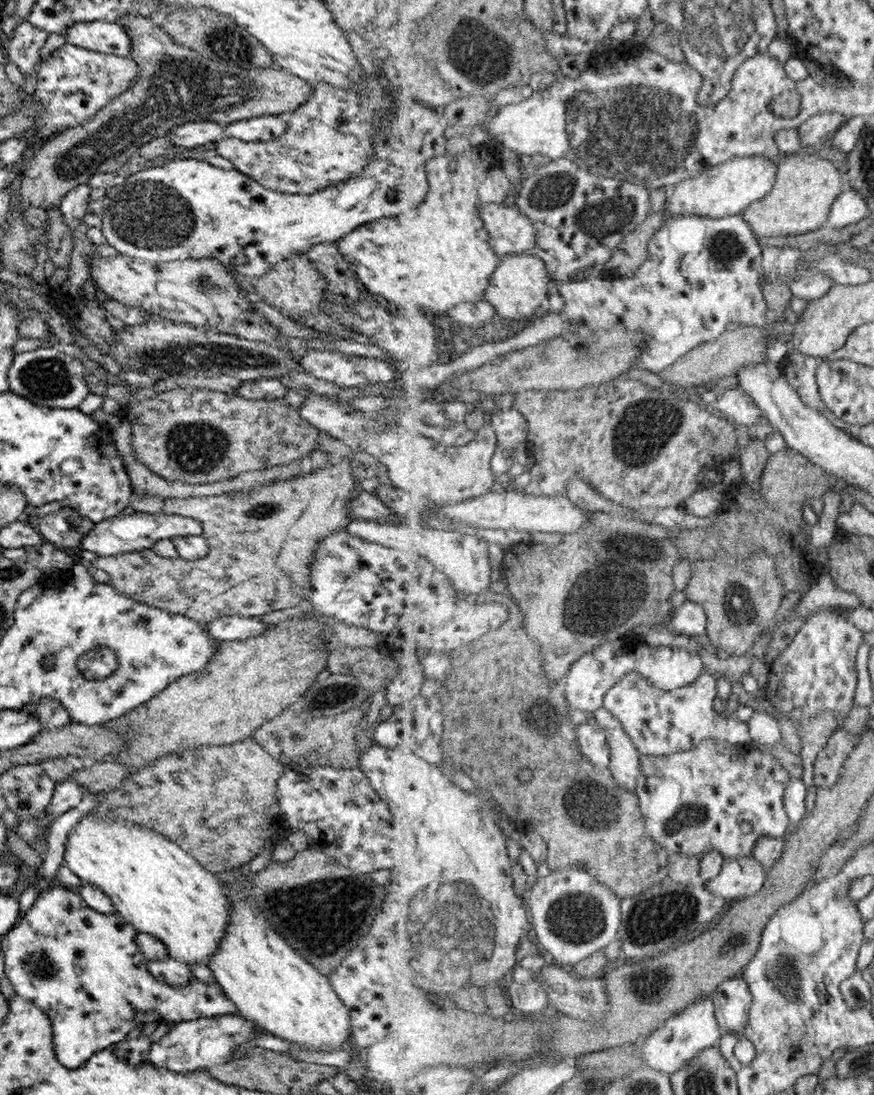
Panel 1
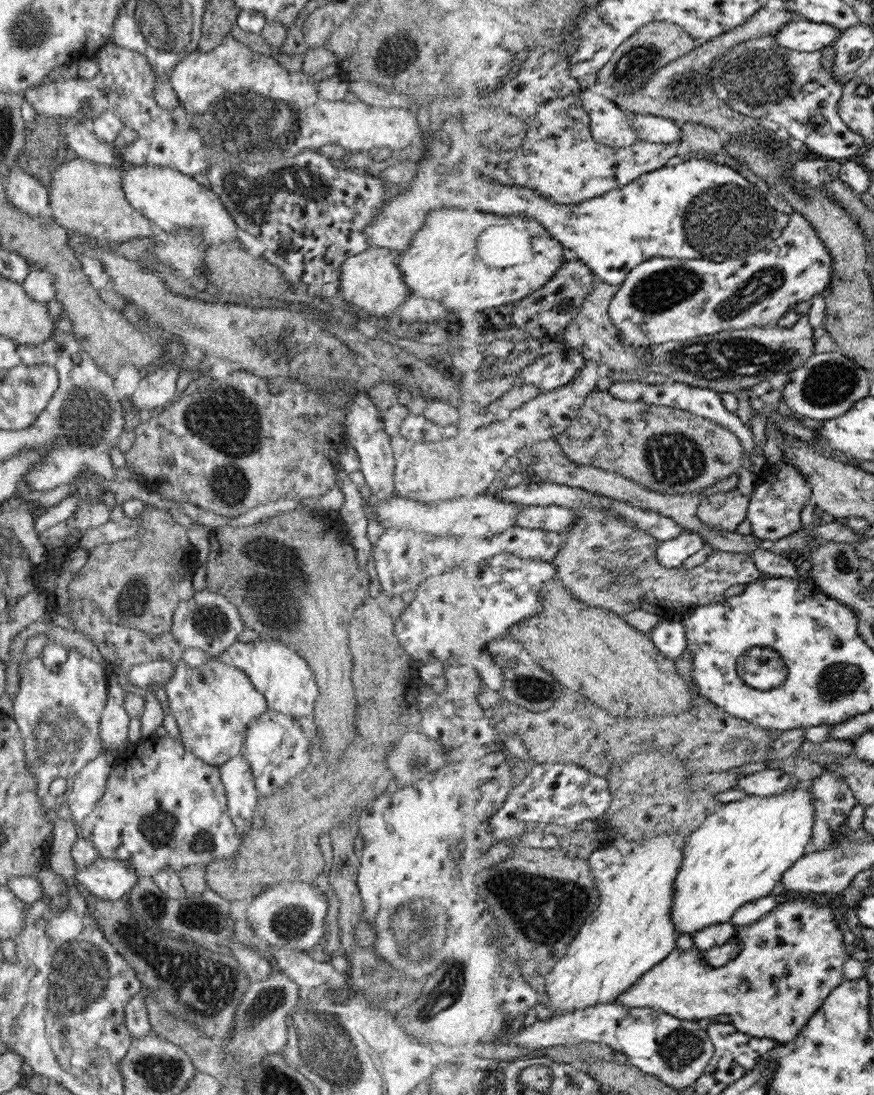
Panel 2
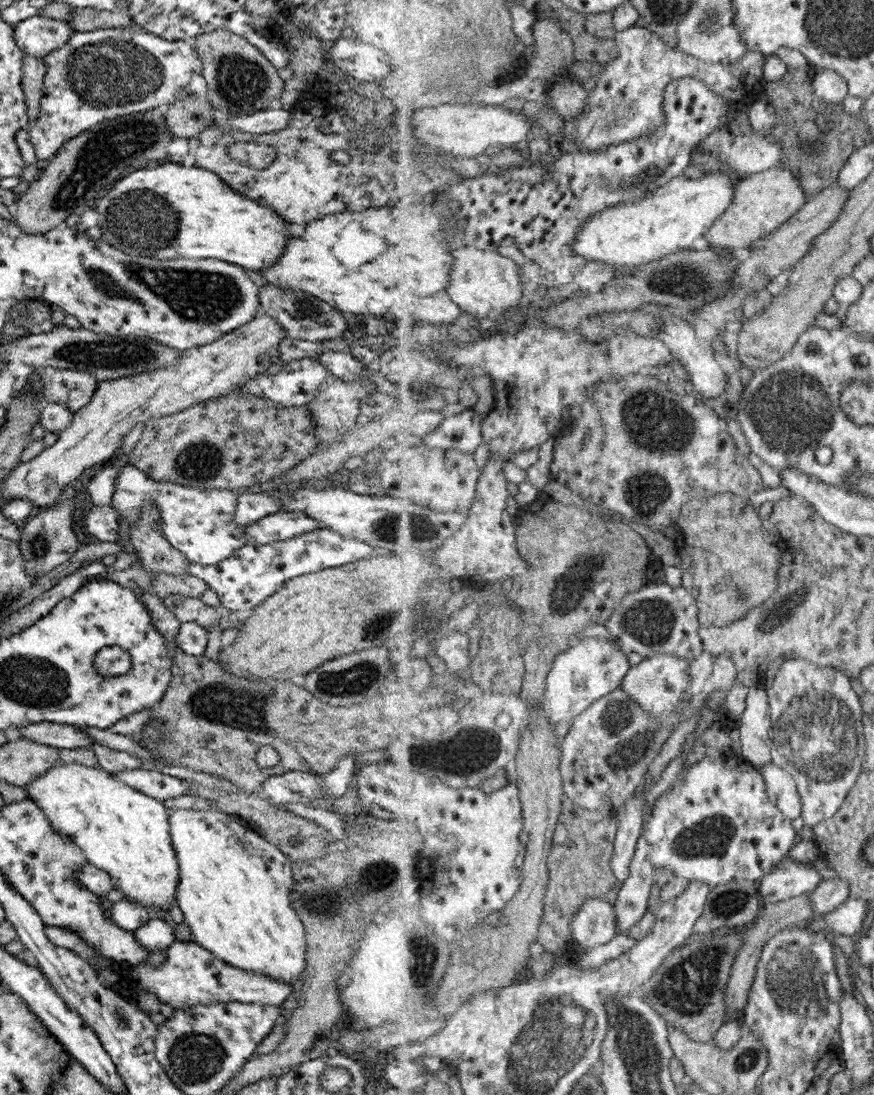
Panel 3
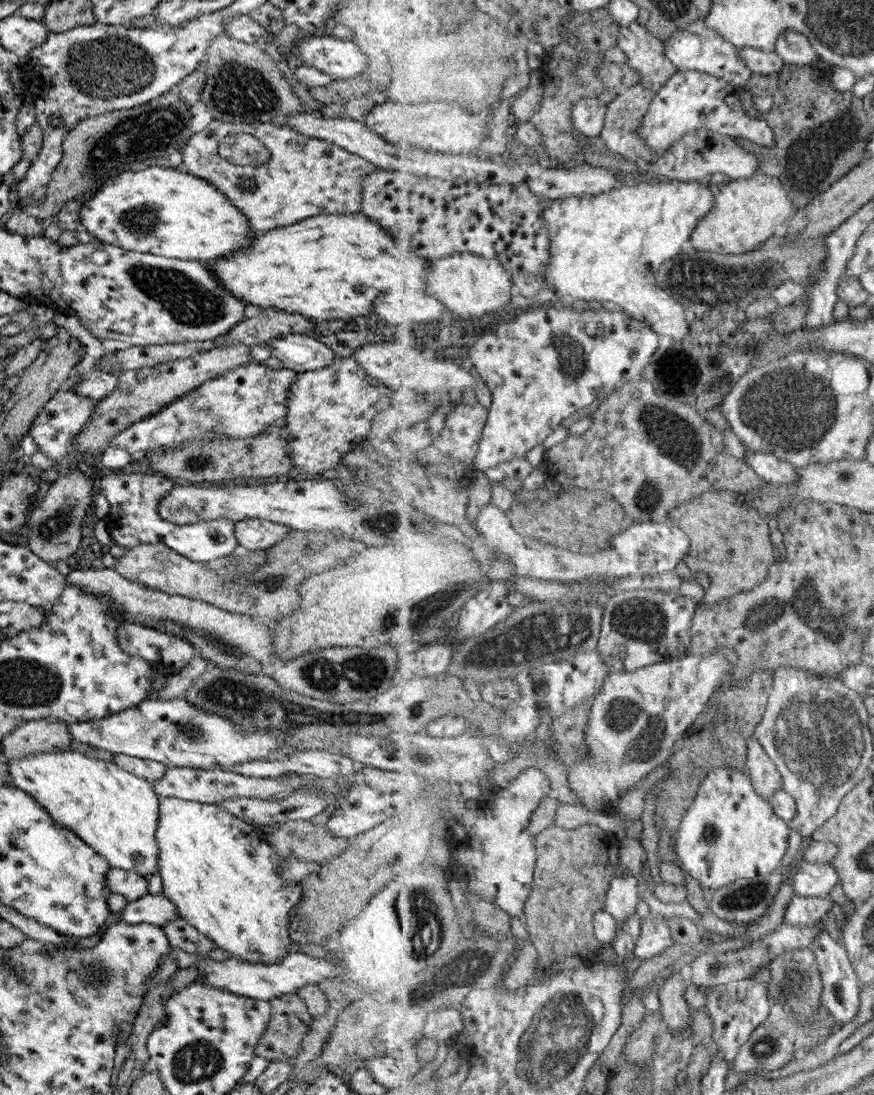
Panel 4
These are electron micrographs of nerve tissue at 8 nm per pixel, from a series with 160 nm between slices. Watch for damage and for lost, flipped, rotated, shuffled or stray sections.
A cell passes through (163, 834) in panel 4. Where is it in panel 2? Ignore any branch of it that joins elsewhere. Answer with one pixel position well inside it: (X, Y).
(632, 930)

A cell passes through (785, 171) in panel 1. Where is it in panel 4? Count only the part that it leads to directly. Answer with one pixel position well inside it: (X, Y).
(747, 212)

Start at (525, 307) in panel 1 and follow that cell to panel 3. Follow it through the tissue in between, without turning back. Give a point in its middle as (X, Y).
(483, 281)

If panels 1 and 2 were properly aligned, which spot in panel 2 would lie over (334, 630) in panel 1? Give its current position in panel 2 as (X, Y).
(546, 633)

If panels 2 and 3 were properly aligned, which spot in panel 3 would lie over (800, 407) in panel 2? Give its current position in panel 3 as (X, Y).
(73, 407)

